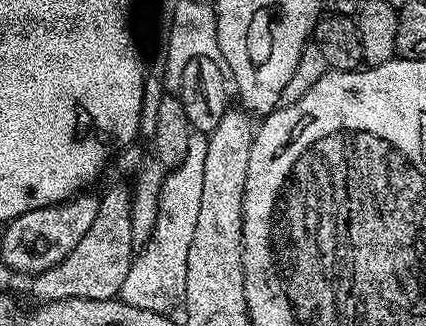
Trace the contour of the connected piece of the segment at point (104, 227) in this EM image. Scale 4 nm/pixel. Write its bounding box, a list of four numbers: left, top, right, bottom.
[32,183,135,302]

